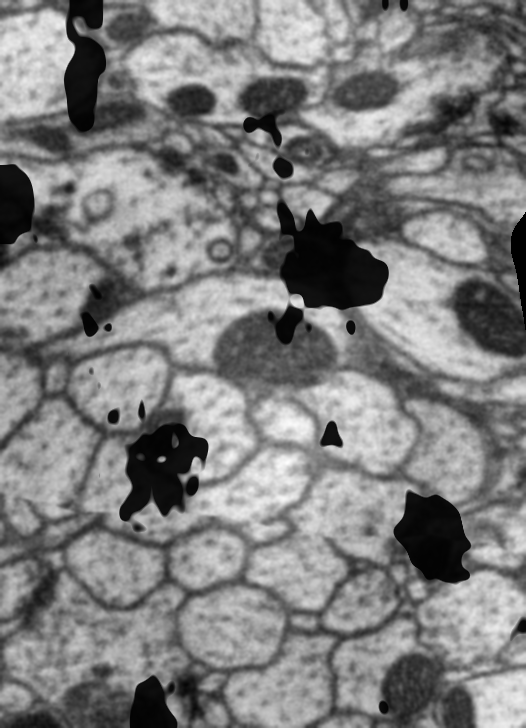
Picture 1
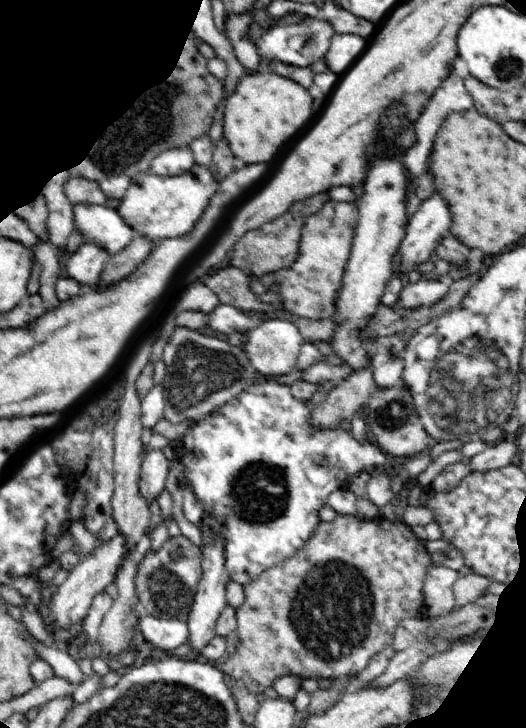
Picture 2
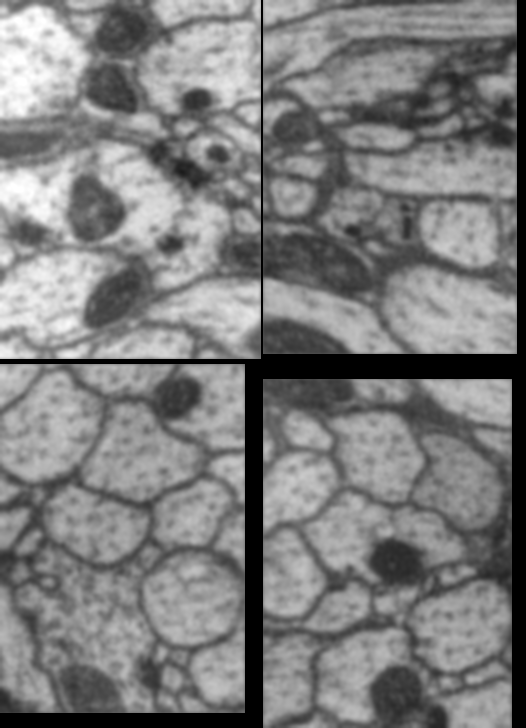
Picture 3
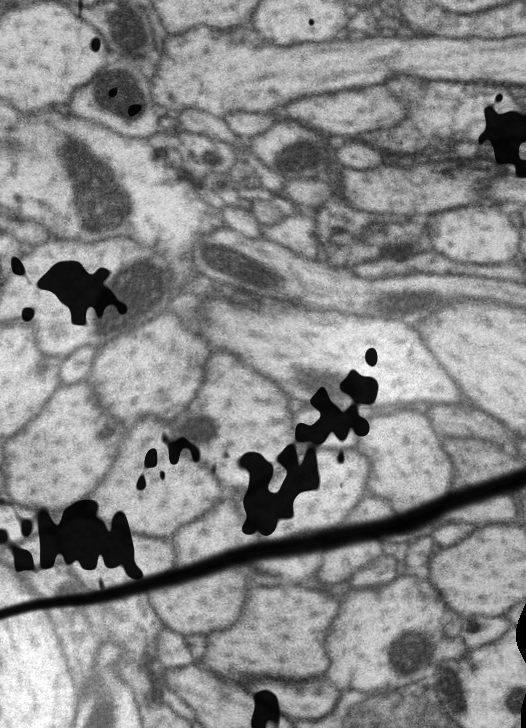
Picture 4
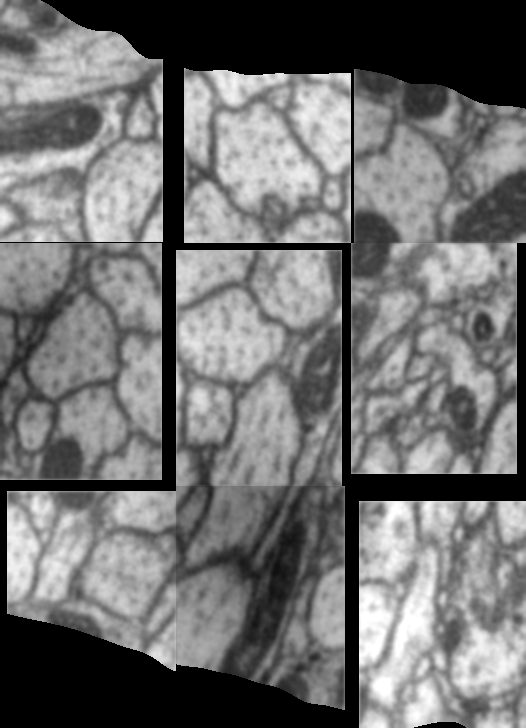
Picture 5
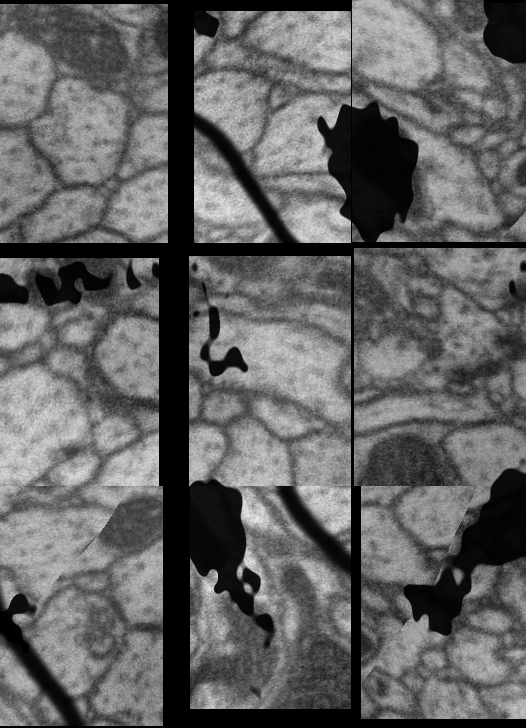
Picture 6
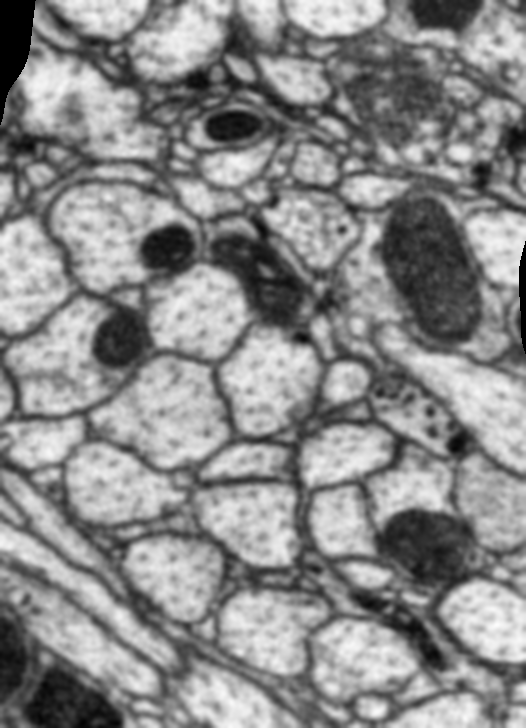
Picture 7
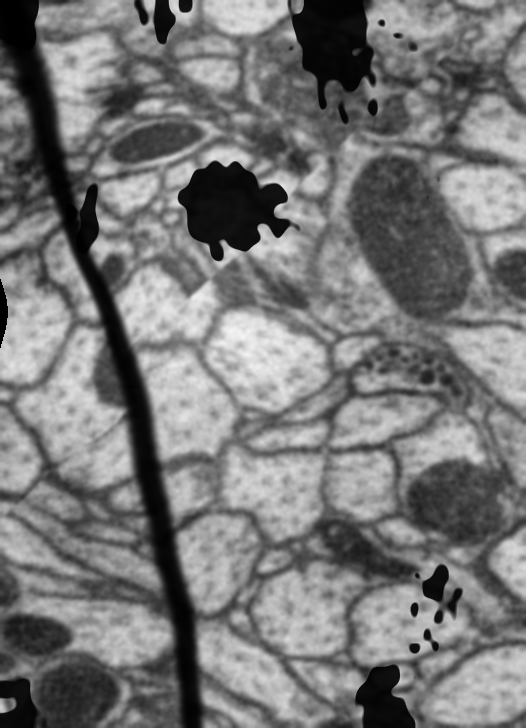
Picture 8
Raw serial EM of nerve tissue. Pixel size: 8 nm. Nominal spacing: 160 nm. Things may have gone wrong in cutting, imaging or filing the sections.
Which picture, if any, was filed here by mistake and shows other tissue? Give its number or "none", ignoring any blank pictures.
2

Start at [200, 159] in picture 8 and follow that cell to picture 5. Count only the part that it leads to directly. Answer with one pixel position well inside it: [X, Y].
[440, 506]

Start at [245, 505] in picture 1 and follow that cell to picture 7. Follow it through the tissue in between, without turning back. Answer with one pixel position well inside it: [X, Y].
[346, 452]

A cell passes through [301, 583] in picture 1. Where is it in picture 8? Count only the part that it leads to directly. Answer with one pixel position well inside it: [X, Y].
[284, 492]

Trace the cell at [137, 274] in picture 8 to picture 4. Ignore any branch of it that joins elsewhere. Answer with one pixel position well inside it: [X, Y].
[160, 368]

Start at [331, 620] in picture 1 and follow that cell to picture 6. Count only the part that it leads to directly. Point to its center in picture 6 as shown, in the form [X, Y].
[10, 325]

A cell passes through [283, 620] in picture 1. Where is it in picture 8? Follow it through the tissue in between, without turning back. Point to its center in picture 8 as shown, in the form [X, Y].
[208, 560]

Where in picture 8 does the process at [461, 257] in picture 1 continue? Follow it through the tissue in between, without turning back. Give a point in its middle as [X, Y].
[491, 198]

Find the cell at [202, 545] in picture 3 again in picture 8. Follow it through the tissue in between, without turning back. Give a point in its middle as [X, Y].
[312, 436]

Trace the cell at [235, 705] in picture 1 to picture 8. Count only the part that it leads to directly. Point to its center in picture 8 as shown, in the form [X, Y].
[302, 611]

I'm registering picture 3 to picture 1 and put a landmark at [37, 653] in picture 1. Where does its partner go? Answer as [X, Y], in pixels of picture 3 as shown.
[15, 620]

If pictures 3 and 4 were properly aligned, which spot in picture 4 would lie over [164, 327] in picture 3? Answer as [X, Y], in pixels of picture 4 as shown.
[162, 341]

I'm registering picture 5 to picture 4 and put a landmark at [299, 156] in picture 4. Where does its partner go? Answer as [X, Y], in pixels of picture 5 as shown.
[461, 423]

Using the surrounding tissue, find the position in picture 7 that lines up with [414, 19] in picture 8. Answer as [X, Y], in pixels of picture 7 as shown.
[488, 38]

